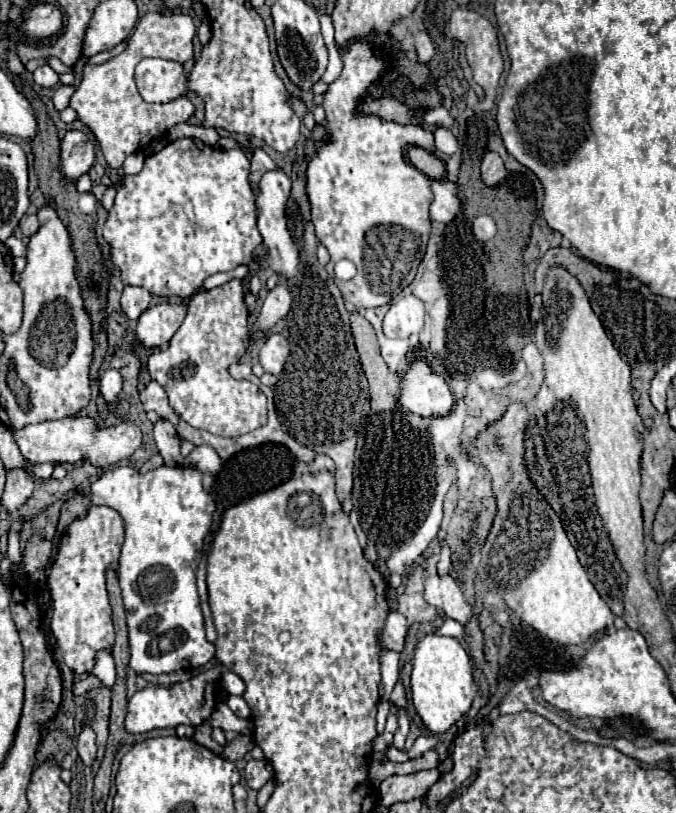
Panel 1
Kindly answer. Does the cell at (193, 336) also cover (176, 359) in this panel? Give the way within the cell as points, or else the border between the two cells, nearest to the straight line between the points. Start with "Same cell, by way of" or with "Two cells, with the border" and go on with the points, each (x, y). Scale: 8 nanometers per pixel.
Same cell, by way of (180, 335), (175, 343)

